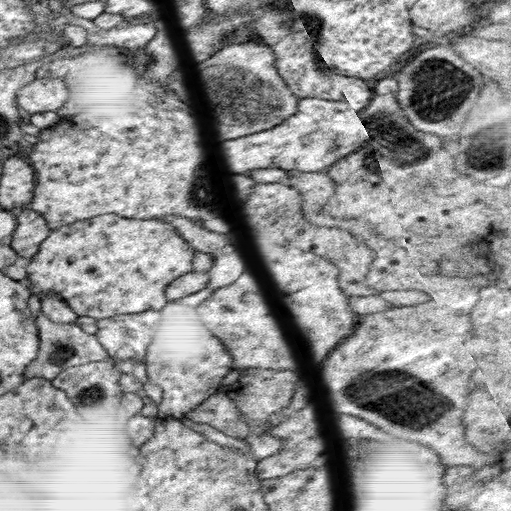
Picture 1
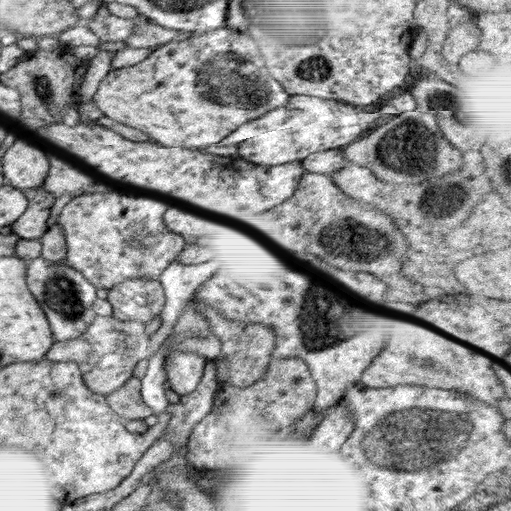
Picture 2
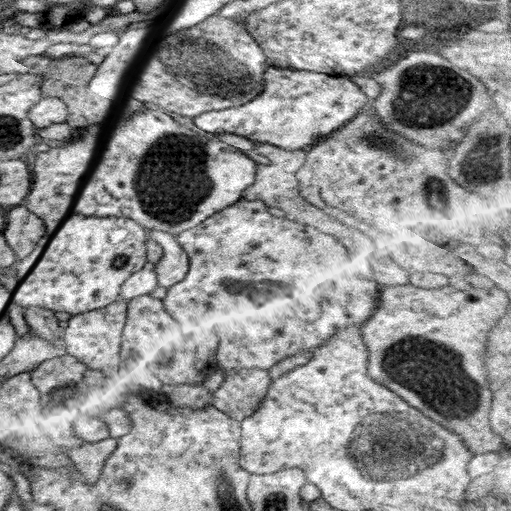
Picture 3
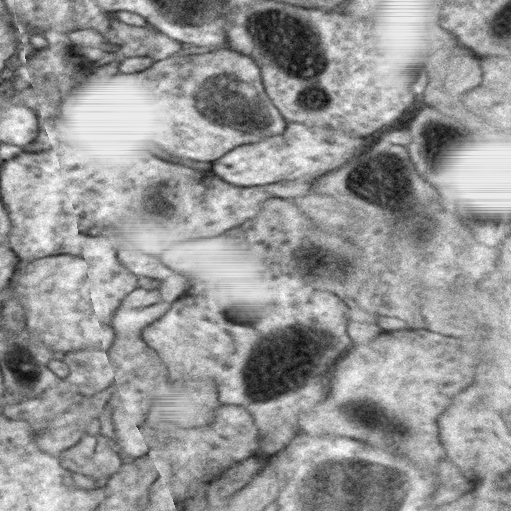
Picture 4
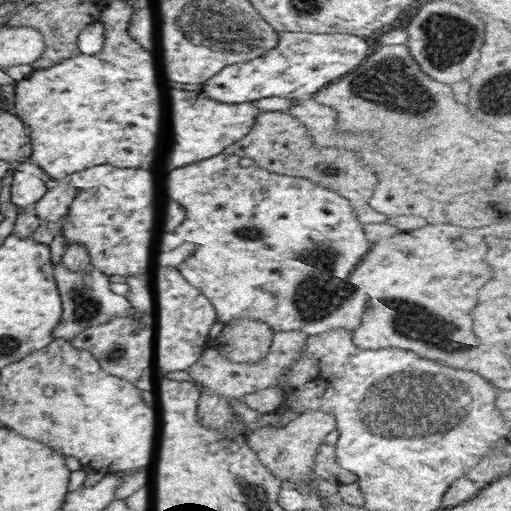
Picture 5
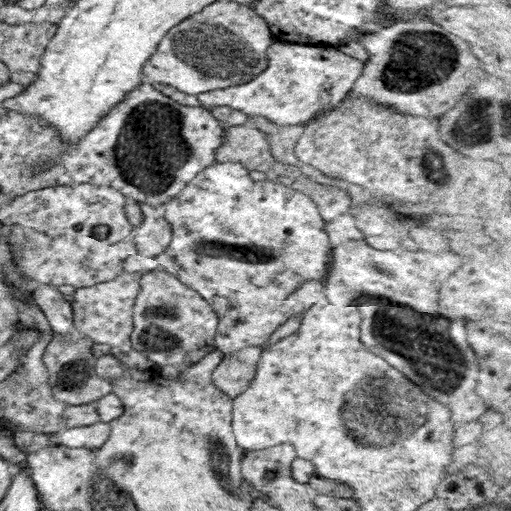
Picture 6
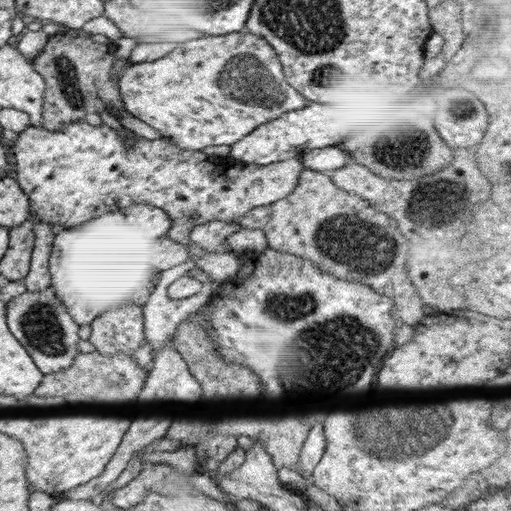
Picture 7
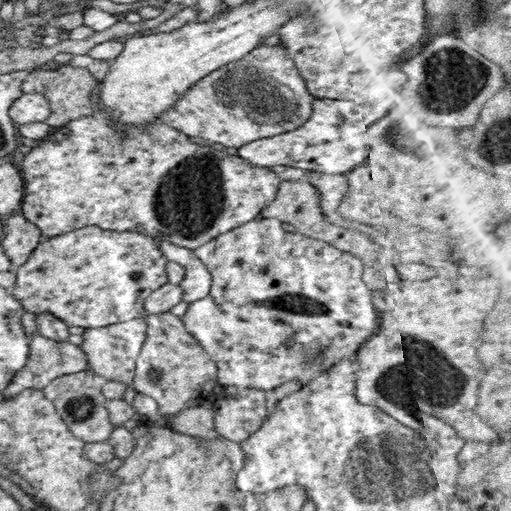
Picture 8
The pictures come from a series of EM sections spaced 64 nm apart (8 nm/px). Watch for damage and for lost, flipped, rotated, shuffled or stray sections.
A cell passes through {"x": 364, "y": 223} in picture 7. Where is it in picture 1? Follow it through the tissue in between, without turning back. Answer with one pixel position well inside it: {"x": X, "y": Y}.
{"x": 272, "y": 210}

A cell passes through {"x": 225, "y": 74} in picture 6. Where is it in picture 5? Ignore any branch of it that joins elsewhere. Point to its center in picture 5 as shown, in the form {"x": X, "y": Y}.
{"x": 207, "y": 24}

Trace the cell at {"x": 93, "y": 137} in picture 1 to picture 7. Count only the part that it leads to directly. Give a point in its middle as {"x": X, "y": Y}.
{"x": 70, "y": 177}

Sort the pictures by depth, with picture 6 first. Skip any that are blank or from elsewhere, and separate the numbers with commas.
6, 3, 8, 1, 5, 4, 2, 7

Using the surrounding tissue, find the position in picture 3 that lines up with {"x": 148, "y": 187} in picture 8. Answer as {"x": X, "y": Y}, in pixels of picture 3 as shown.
{"x": 128, "y": 170}

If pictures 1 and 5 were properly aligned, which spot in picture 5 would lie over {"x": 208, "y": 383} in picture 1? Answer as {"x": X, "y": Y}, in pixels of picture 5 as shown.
{"x": 200, "y": 339}

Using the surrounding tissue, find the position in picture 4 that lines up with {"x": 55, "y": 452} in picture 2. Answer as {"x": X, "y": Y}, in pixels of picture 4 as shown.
{"x": 7, "y": 503}

